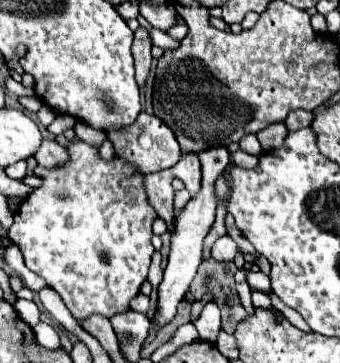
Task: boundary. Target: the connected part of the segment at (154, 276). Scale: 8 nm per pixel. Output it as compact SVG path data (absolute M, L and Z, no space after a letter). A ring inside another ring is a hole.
M155 252L153 254L153 262L151 262L151 268L149 268L149 282L153 288L157 288L161 284L161 278L163 278L163 270L161 270L161 254Z

